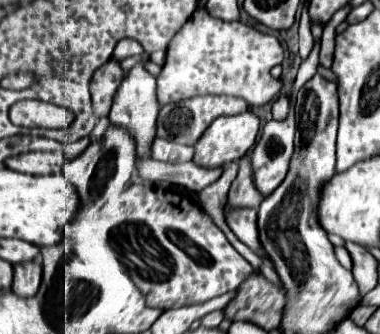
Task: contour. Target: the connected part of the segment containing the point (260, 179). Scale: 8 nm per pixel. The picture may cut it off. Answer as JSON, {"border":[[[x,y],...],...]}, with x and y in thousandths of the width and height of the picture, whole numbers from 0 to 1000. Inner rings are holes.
{"border":[[[761,341],[755,359],[713,359],[697,371],[692,401],[682,407],[661,479],[666,479],[666,533],[692,587],[708,587],[755,527],[755,503],[771,467],[771,413],[776,413],[776,353]]]}

